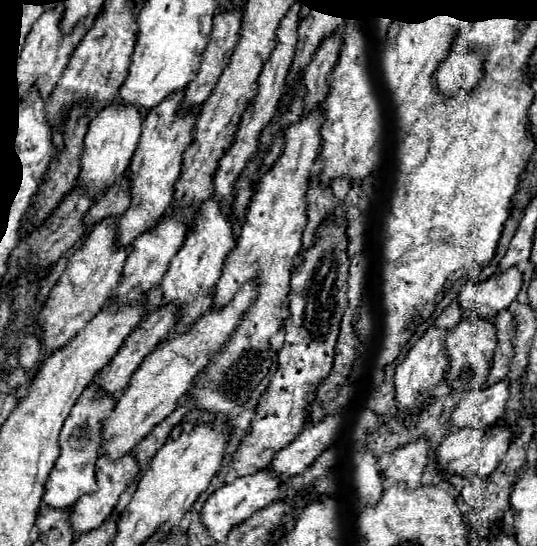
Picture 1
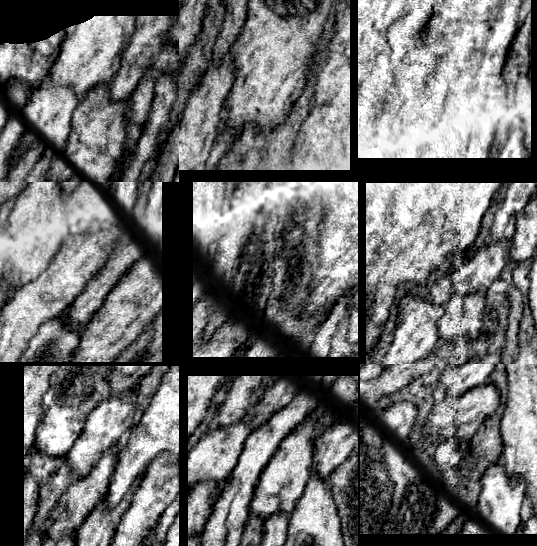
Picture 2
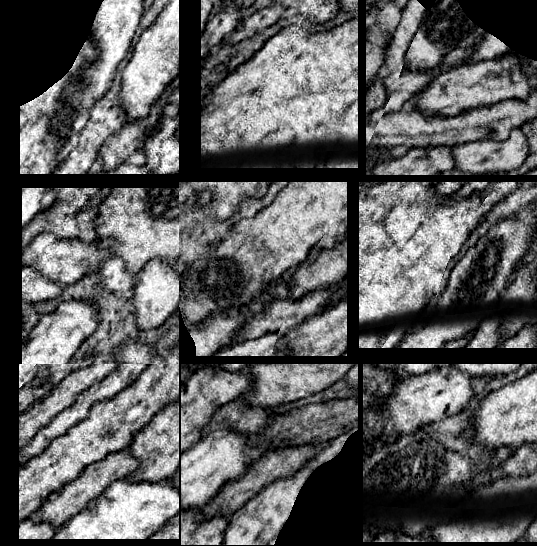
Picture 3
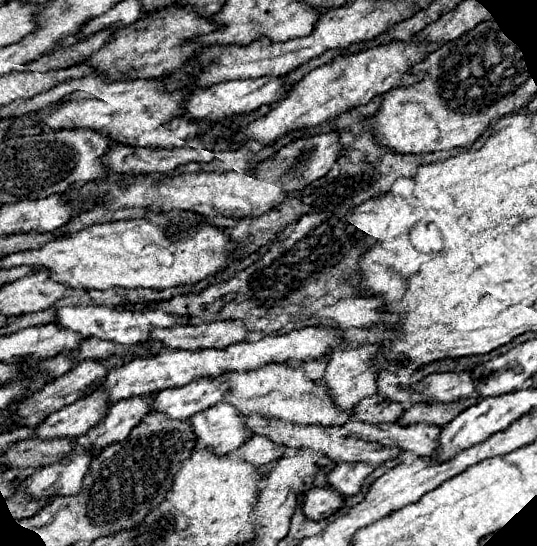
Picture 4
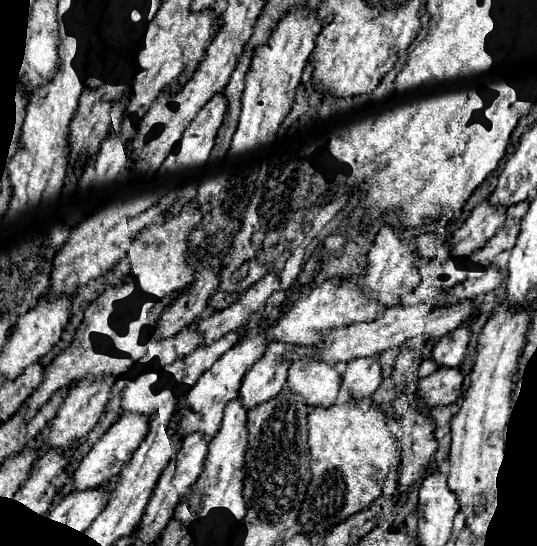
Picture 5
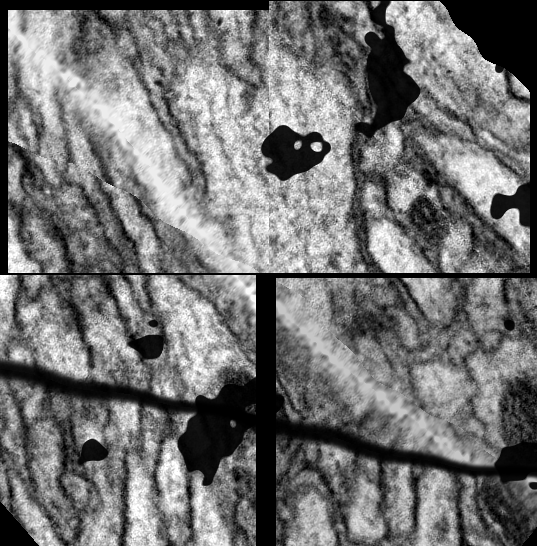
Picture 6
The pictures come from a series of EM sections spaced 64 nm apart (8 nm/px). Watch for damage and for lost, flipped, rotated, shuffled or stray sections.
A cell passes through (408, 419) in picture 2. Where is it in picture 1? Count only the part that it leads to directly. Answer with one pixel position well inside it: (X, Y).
(411, 459)

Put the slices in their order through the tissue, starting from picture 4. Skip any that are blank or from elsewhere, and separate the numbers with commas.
4, 5, 2, 1, 3, 6

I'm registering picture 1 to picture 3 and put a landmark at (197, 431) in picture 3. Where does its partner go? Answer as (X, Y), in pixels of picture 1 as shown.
(122, 192)

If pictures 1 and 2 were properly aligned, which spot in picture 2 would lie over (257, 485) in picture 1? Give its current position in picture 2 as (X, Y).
(220, 450)

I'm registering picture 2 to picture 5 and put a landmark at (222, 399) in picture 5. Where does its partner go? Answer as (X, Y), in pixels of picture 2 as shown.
(307, 456)

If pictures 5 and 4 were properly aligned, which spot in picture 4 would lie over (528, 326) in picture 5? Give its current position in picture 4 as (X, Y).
(415, 500)

